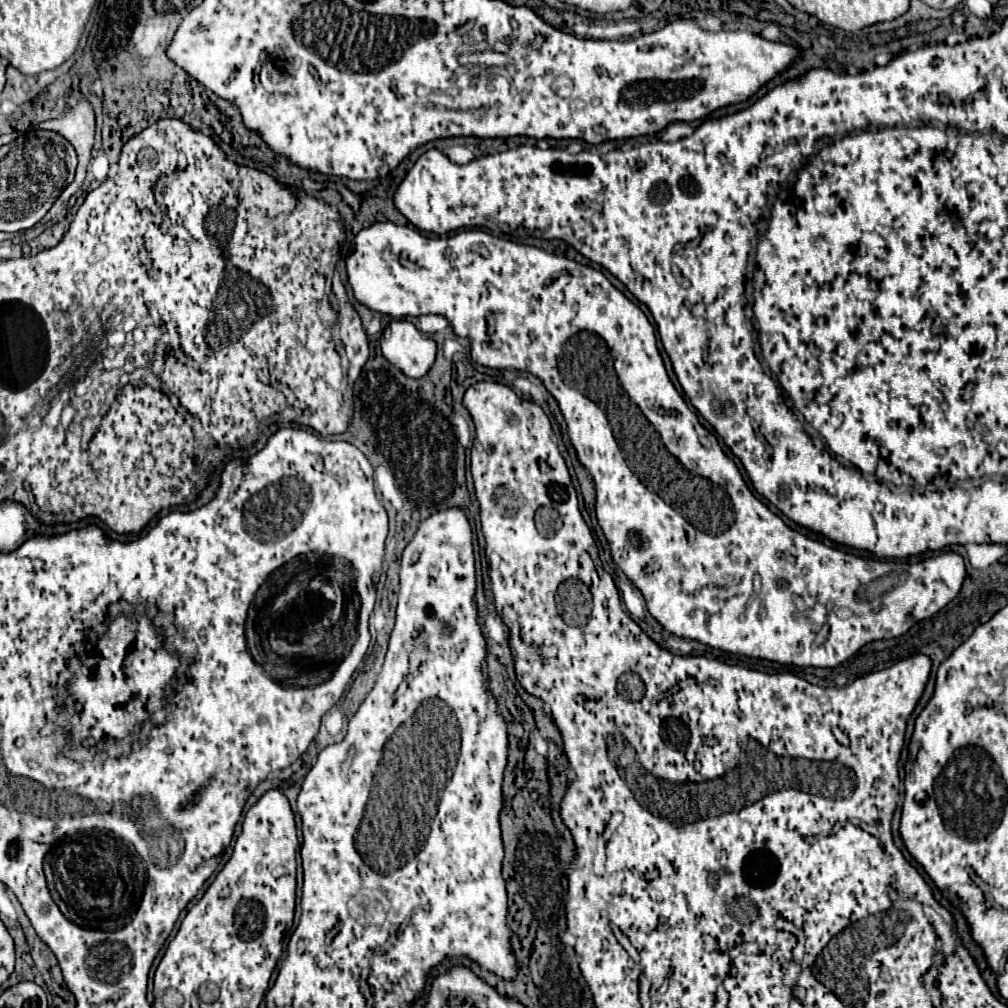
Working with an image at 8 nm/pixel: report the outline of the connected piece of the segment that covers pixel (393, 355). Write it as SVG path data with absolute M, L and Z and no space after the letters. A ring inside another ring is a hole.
M406 319L390 321L384 327L380 347L386 361L412 379L424 377L436 357L436 343Z

